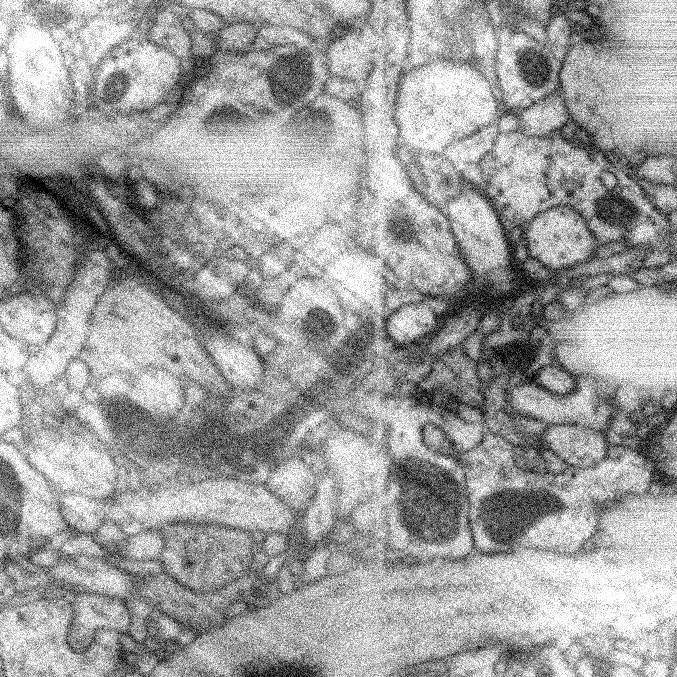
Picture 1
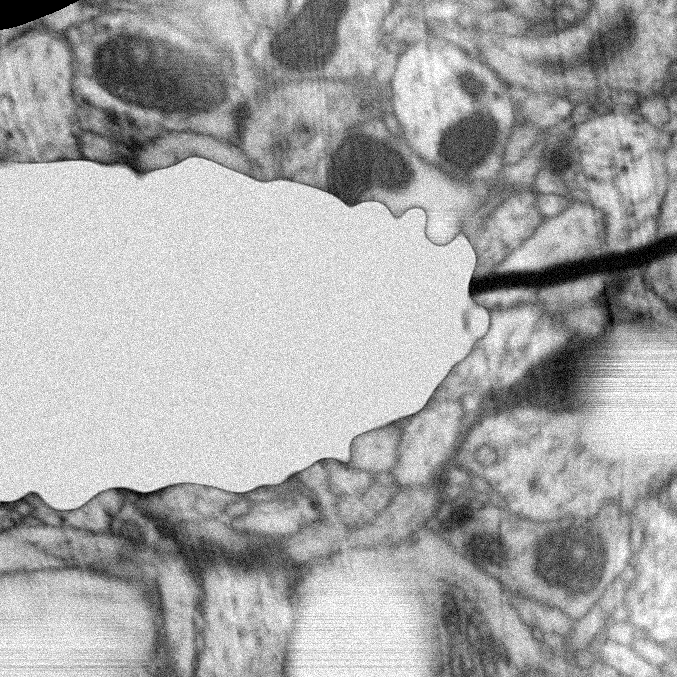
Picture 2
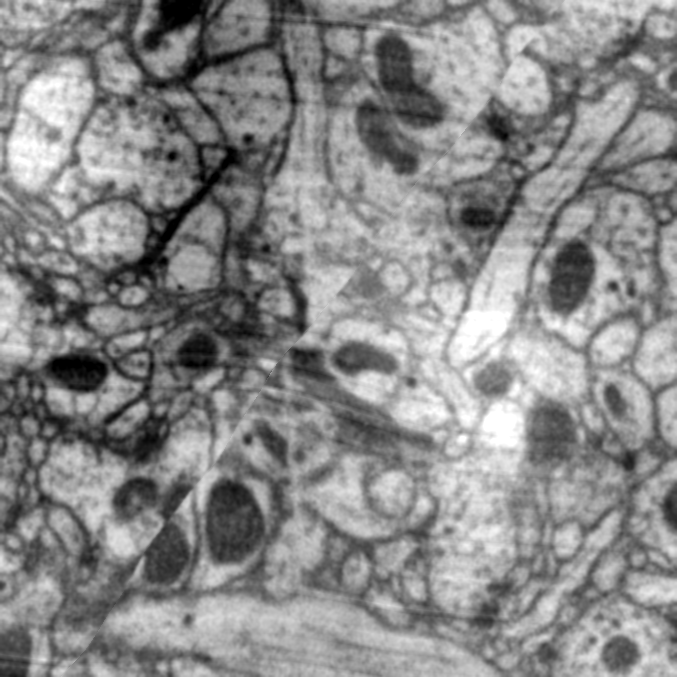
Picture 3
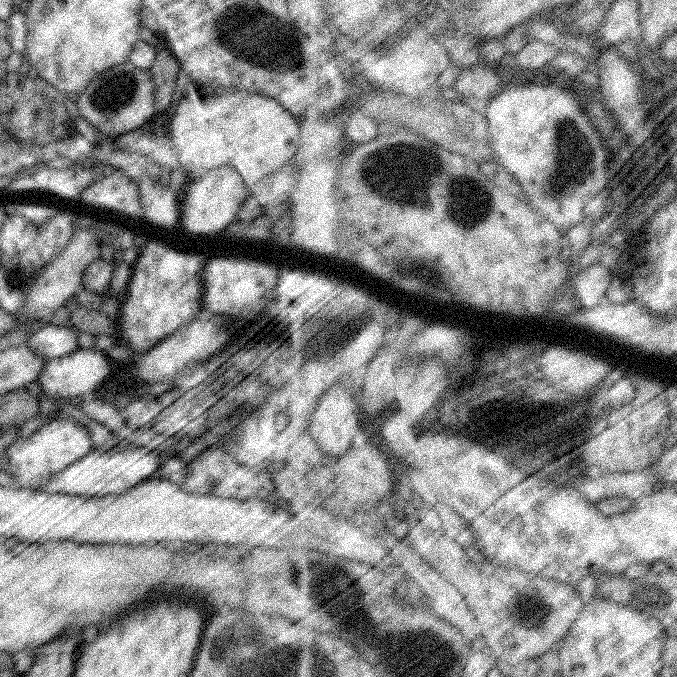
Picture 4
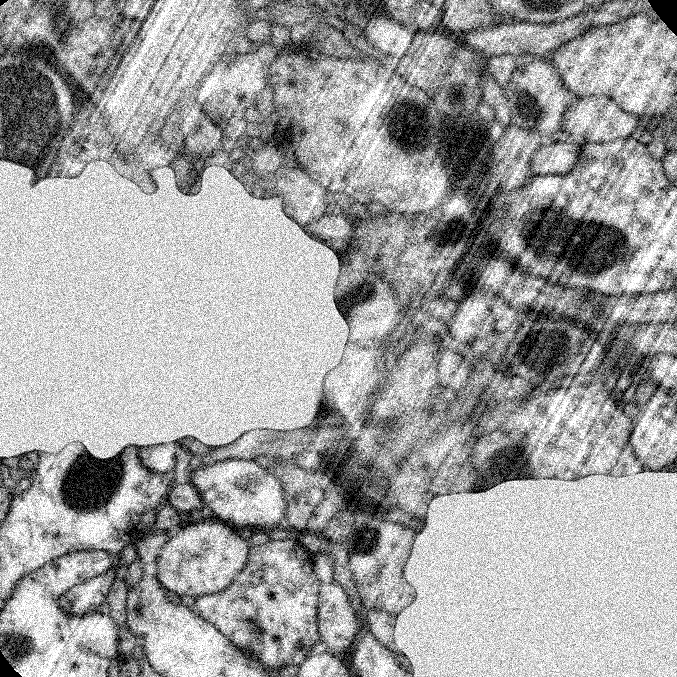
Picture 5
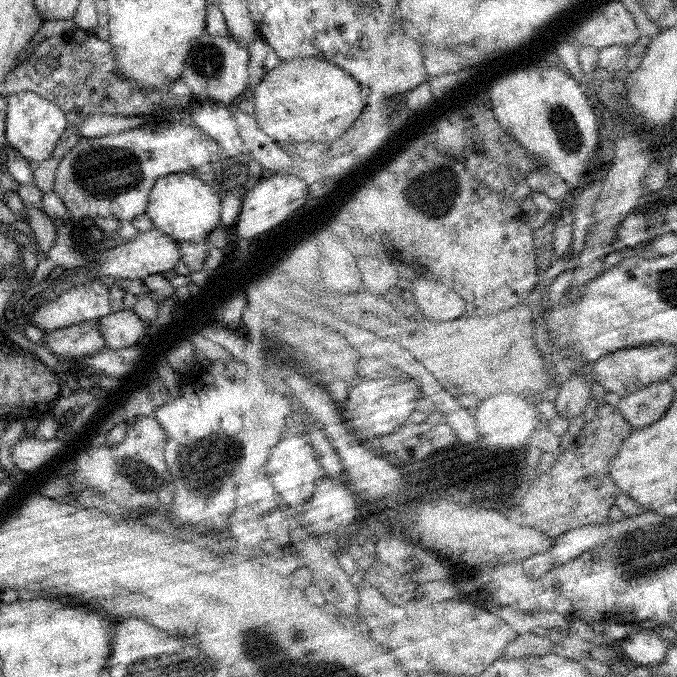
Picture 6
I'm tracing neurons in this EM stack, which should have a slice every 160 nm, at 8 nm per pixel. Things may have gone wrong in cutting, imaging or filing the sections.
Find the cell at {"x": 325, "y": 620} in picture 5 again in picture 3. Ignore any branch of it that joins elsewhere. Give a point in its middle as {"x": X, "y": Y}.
{"x": 198, "y": 125}

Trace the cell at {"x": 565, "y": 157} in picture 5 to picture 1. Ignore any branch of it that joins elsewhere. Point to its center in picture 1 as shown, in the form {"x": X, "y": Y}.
{"x": 25, "y": 317}

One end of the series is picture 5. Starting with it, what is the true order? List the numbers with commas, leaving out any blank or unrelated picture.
5, 3, 1, 6, 4, 2

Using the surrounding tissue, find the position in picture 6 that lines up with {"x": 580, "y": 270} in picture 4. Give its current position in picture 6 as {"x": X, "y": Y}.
{"x": 549, "y": 244}

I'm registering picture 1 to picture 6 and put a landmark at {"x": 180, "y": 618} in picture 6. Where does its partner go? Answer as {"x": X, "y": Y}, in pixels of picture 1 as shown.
{"x": 427, "y": 632}

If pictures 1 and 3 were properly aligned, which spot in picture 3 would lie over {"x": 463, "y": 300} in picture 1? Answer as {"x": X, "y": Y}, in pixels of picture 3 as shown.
{"x": 222, "y": 286}

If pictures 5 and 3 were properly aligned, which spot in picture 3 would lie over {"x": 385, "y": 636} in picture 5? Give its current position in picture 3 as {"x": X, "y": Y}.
{"x": 200, "y": 54}

